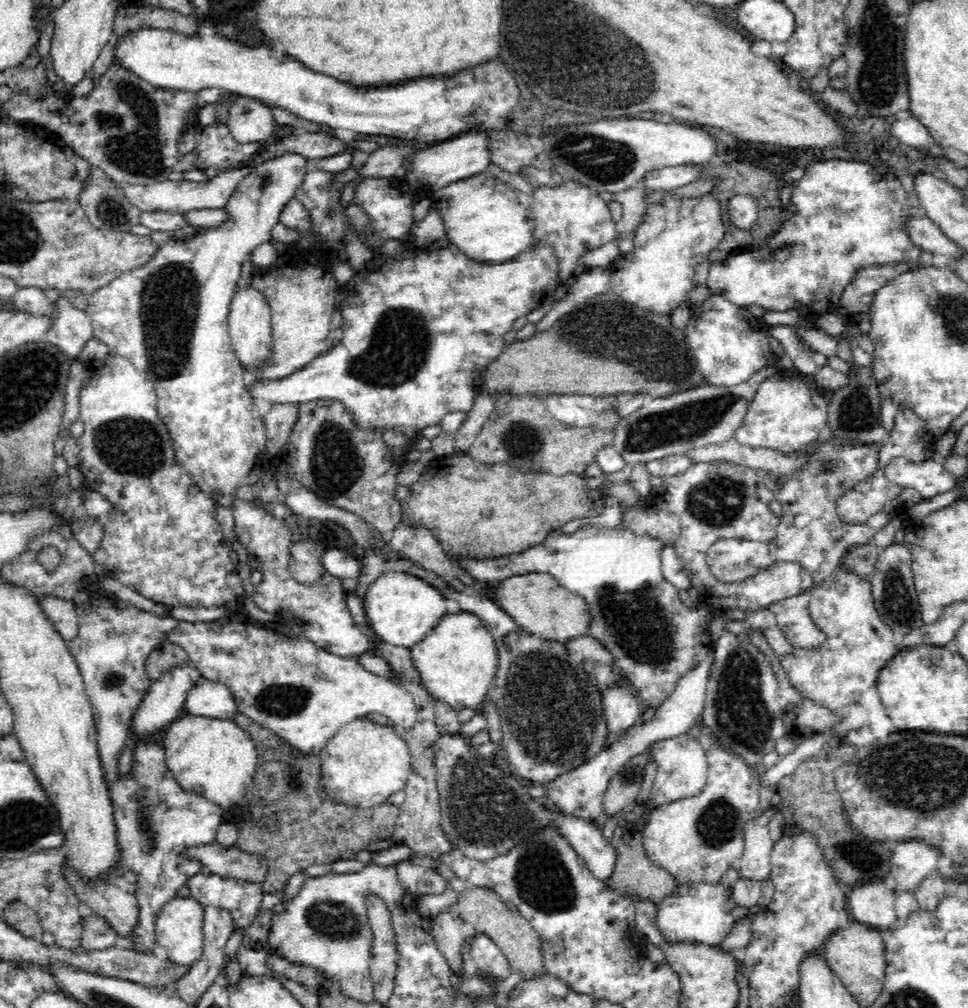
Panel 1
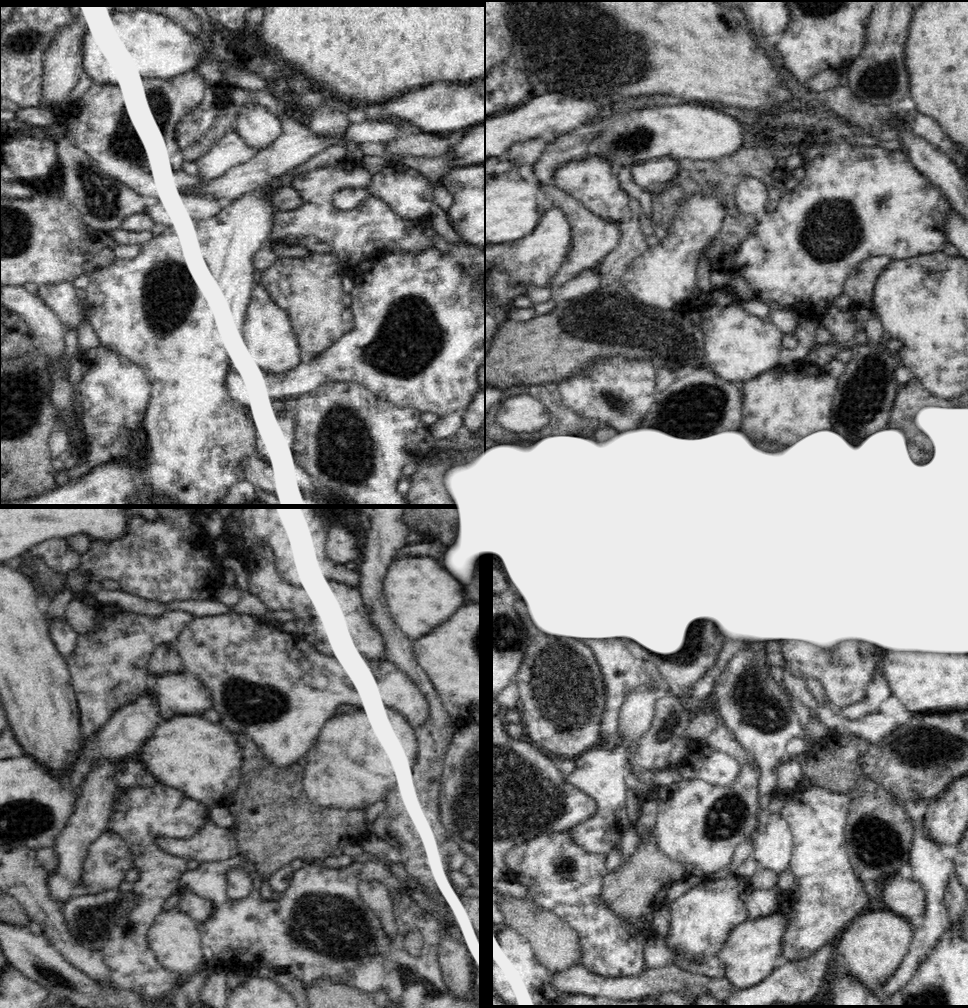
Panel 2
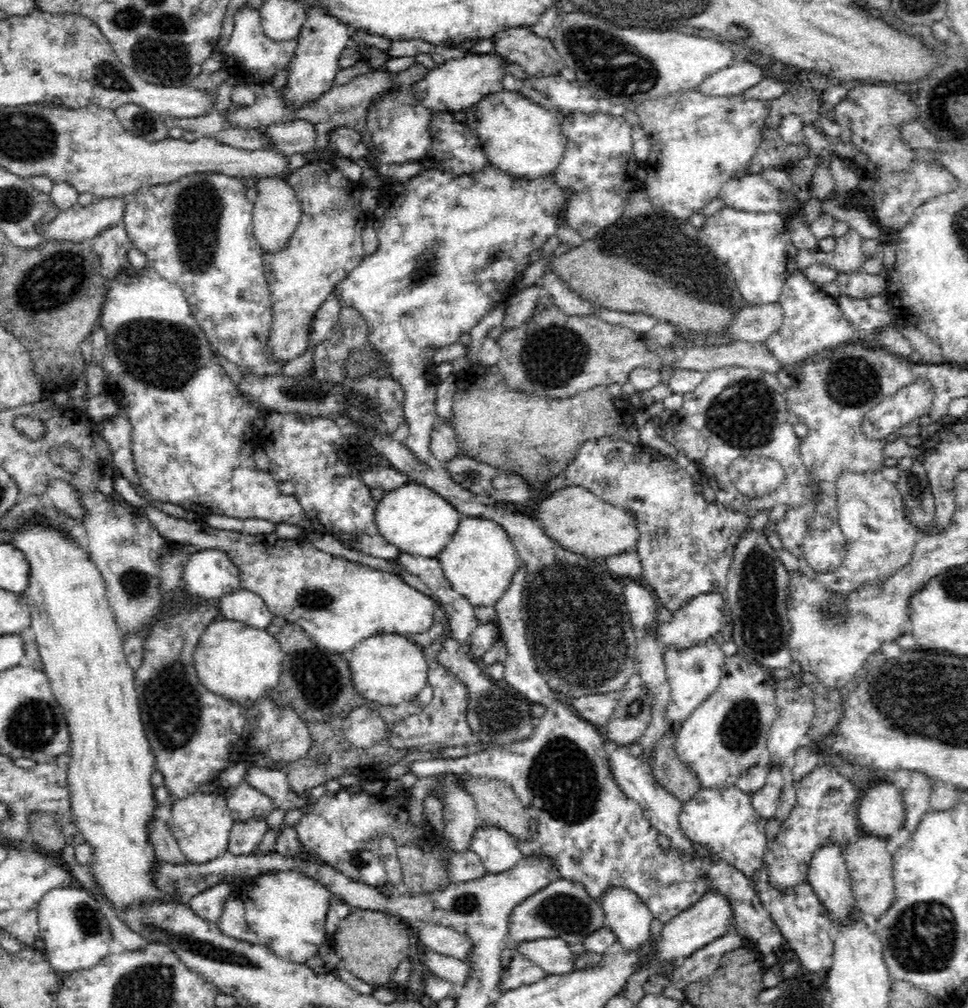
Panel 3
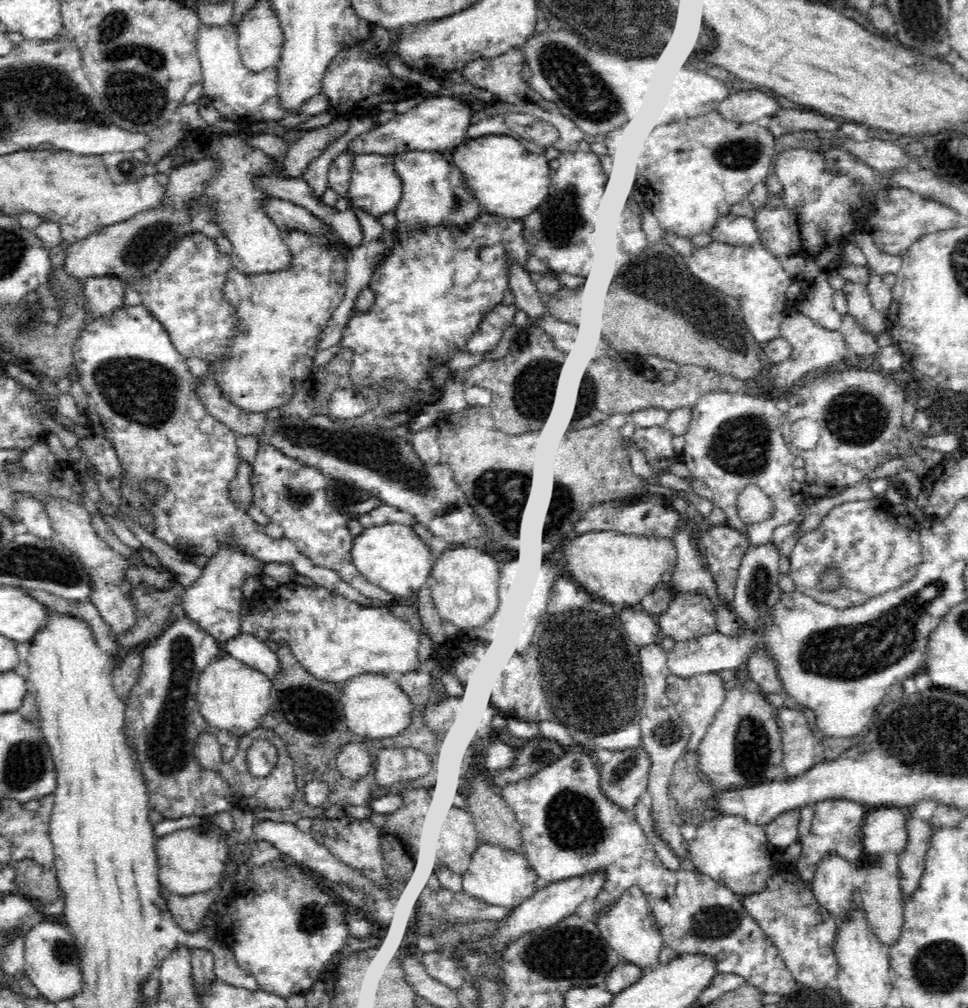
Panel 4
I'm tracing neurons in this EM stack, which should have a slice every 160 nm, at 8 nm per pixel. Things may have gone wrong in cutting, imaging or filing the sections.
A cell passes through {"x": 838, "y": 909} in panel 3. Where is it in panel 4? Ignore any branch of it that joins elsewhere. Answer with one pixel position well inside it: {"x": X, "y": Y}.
{"x": 834, "y": 886}

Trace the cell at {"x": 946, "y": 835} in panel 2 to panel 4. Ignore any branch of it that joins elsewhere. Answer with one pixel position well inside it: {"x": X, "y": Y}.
{"x": 912, "y": 862}

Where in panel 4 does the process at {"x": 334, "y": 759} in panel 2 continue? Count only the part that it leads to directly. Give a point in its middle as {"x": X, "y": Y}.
{"x": 375, "y": 707}

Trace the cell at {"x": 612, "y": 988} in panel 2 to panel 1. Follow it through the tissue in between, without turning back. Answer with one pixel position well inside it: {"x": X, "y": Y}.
{"x": 546, "y": 998}

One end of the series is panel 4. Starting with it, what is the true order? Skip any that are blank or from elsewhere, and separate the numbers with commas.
4, 3, 1, 2

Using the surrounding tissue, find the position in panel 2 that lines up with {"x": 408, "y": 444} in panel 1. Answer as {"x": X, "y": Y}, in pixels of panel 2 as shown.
{"x": 422, "y": 430}

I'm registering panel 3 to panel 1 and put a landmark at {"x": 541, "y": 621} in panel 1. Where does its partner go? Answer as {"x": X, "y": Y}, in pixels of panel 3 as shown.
{"x": 564, "y": 537}

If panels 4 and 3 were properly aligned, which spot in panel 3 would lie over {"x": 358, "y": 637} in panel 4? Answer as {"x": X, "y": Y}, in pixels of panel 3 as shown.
{"x": 373, "y": 597}

